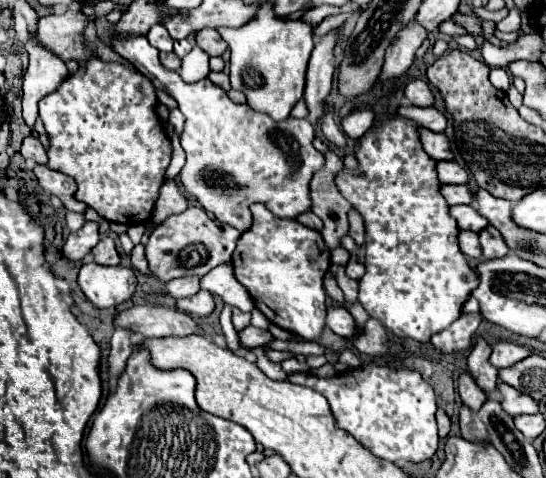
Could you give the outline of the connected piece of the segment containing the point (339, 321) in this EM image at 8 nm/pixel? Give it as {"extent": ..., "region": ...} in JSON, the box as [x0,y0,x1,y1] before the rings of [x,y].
{"extent":[326,306,364,340],"region":[[[330,306],[328,308],[326,324],[332,328],[334,334],[338,334],[342,338],[348,338],[348,340],[364,332],[364,328],[358,328],[354,318],[352,318],[352,314],[342,306]]]}

